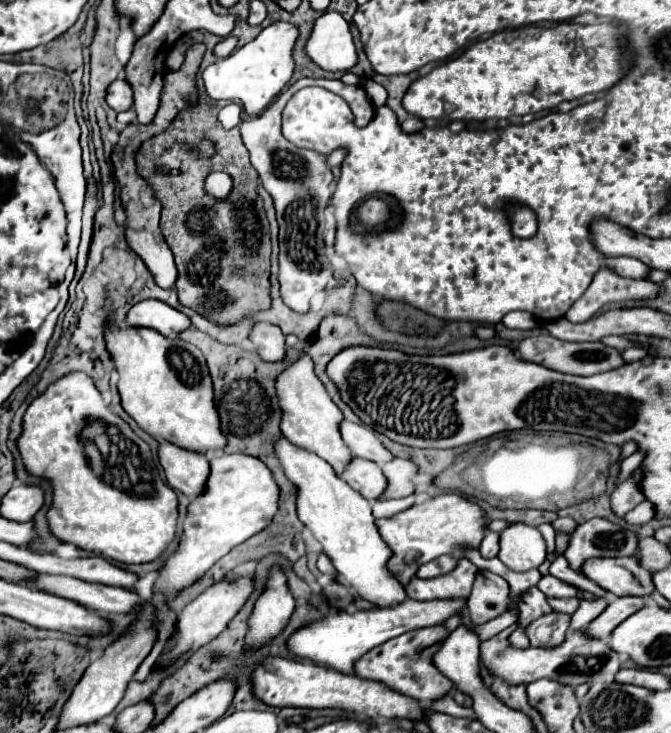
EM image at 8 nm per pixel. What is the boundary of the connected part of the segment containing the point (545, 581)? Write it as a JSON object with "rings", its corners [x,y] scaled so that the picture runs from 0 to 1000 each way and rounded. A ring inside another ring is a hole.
{"rings":[[[812,786],[803,791],[800,802],[815,813],[815,816],[863,816],[863,819],[887,819],[887,813],[881,813],[878,808],[866,808],[824,786]]]}

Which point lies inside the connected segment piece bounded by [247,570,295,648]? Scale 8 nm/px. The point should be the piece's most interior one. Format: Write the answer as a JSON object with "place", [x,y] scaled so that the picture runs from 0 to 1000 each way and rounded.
{"place":[405,834]}

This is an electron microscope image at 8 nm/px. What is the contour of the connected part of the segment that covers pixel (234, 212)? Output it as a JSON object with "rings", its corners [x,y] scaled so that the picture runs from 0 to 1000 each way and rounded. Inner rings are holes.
{"rings":[[[297,101],[297,142],[270,153],[258,169],[219,191],[204,207],[207,237],[228,251],[234,270],[240,270],[240,317],[261,349],[267,371],[264,398],[267,412],[288,420],[303,434],[326,445],[347,445],[374,434],[386,423],[404,420],[401,401],[401,303],[395,297],[392,276],[383,267],[386,240],[371,221],[371,207],[359,191],[356,177],[335,177],[323,164],[326,150],[338,139],[311,134],[303,123]],[[300,188],[308,188],[320,199],[317,216],[300,216],[291,210]],[[237,229],[270,229],[270,240],[240,237]],[[317,232],[344,237],[350,246],[341,273],[323,276],[303,262],[306,240]],[[377,319],[383,336],[365,336],[365,322]]]}

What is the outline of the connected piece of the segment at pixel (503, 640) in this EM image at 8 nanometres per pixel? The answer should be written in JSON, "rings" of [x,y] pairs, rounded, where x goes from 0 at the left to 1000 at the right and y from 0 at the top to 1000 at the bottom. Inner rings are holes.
{"rings":[[[750,859],[741,868],[717,876],[717,898],[729,917],[738,922],[750,922],[750,928],[765,933],[788,933],[803,925],[821,925],[848,936],[863,936],[869,930],[911,930],[923,917],[923,892],[908,881],[905,873],[881,870],[872,859],[857,859],[842,868],[842,876],[824,884],[762,884],[756,868],[762,859]]]}

